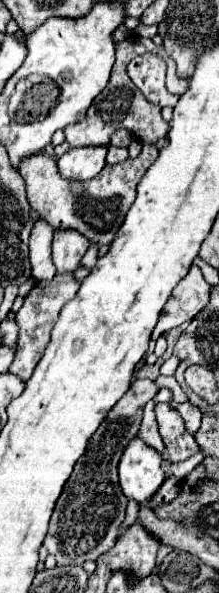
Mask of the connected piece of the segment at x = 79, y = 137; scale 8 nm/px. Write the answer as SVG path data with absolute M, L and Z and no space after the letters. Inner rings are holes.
M132 35L128 39L124 39L122 43L116 43L116 63L112 67L112 75L110 75L110 81L106 85L106 89L92 101L92 105L88 107L88 113L84 117L84 121L76 123L76 125L70 125L68 129L64 129L66 133L66 141L70 147L100 147L100 145L110 145L110 137L112 133L116 133L118 129L126 129L134 135L136 141L140 143L156 143L158 139L166 137L168 135L168 123L160 117L160 107L150 103L142 91L130 81L128 73L126 73L126 67L128 63L136 57L136 55L144 55L144 53L156 53L156 55L162 55L162 59L166 61L168 65L168 73L166 73L166 87L170 93L184 93L188 89L188 81L180 81L176 77L176 65L174 61L166 55L166 51L158 45L152 43L152 39L144 39L144 37L138 37L138 35Z

